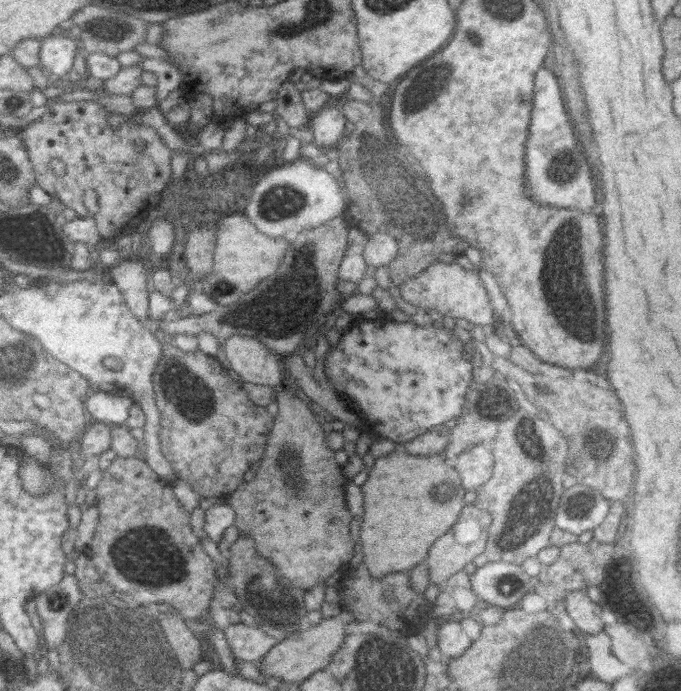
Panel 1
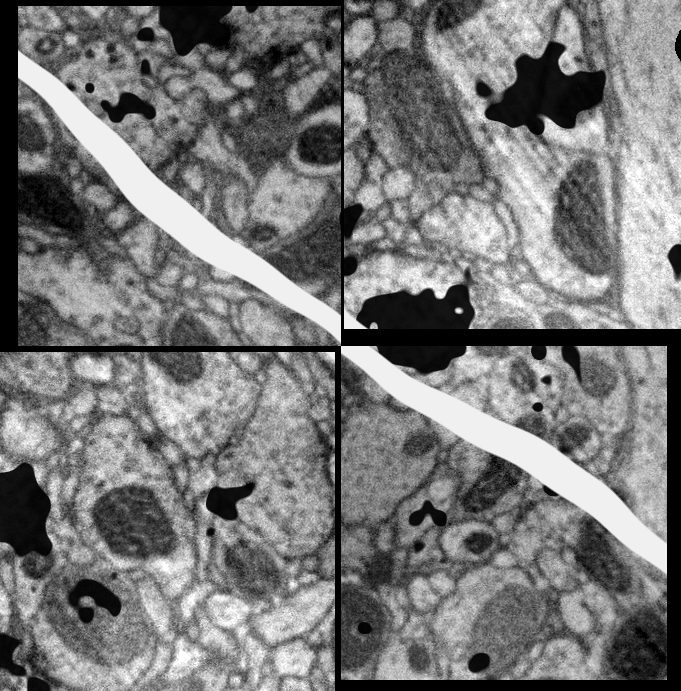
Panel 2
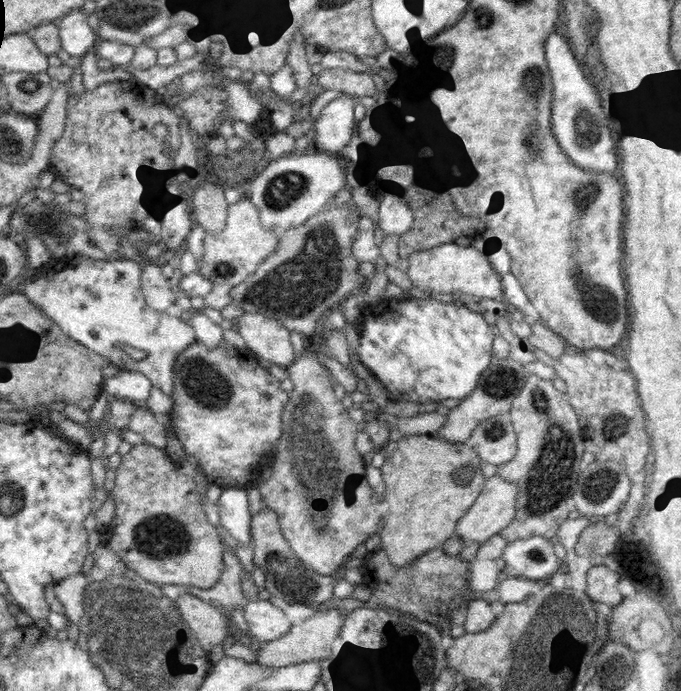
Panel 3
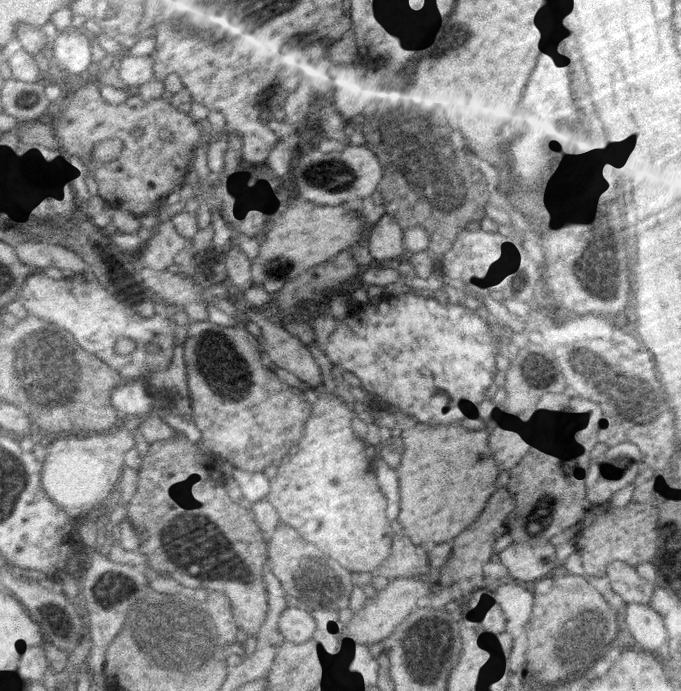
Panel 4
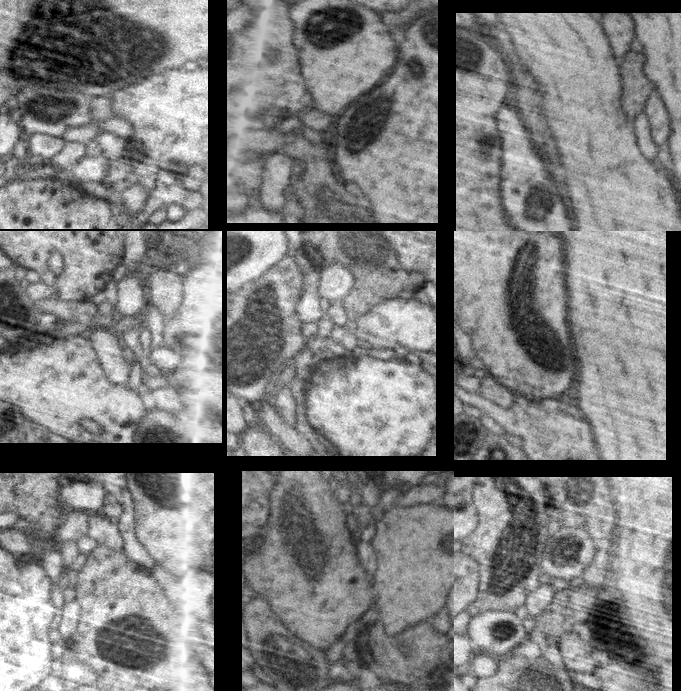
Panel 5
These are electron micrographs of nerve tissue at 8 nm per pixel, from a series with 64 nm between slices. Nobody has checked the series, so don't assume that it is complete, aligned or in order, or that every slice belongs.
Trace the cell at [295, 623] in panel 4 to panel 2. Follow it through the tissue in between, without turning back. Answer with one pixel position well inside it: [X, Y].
[227, 612]

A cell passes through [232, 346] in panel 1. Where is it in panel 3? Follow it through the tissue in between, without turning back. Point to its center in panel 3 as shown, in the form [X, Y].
[269, 340]

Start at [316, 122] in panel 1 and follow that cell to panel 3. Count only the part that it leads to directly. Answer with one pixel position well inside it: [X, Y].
[337, 126]

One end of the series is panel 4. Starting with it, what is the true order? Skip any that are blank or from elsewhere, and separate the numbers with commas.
4, 2, 1, 5, 3

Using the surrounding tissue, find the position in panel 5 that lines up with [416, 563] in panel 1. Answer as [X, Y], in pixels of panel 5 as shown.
[430, 613]

